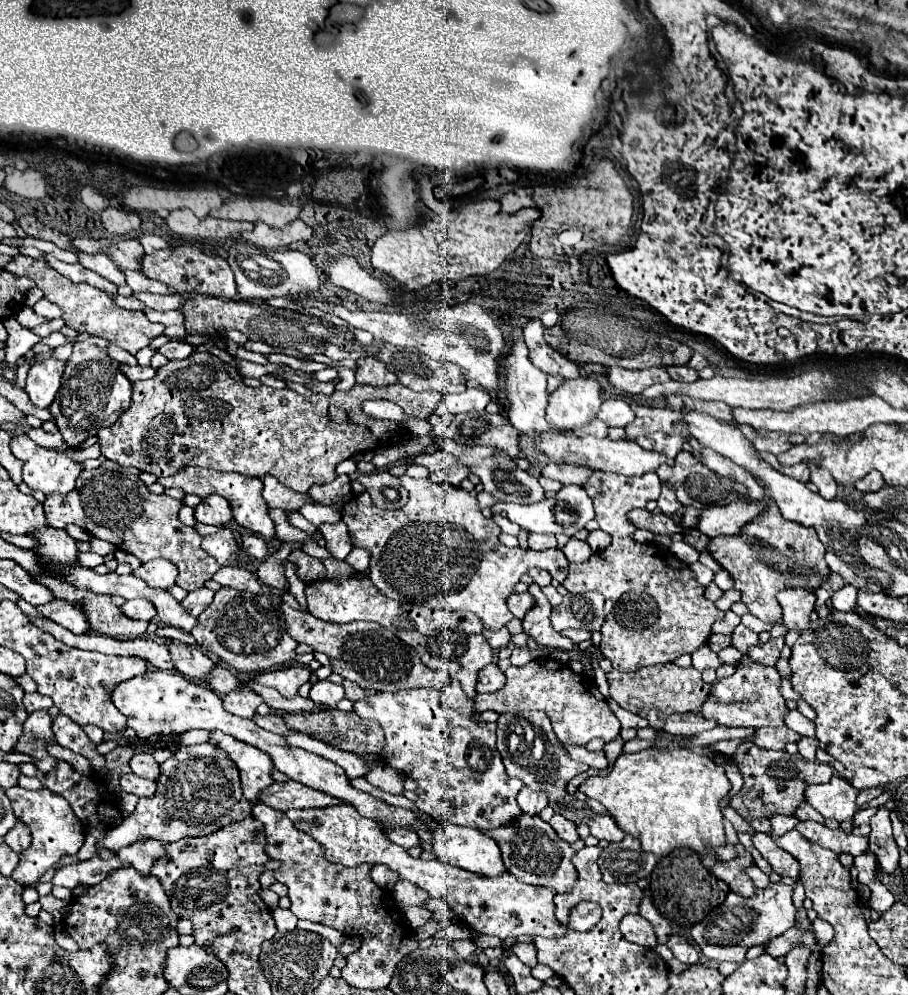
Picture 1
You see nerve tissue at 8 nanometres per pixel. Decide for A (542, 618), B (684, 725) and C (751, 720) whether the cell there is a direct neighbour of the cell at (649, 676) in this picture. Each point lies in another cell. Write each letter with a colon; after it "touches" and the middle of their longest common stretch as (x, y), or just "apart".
A: apart
B: touches (678, 712)
C: touches (706, 699)

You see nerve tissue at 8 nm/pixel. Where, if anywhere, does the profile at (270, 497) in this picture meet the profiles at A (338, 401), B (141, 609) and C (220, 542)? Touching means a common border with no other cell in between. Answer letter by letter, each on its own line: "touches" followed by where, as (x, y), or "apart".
A: touches (283, 483)
B: apart
C: apart

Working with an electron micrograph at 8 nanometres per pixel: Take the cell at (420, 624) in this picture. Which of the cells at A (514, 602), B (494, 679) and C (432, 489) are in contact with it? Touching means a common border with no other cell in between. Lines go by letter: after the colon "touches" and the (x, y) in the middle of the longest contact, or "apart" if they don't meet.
A: apart
B: touches (477, 676)
C: touches (424, 604)

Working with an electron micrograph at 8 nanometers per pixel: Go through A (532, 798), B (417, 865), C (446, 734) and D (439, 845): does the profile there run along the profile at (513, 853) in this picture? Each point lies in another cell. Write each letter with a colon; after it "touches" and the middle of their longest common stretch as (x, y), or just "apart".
A: touches (529, 814)
B: touches (530, 884)
C: touches (505, 824)
D: touches (498, 848)

